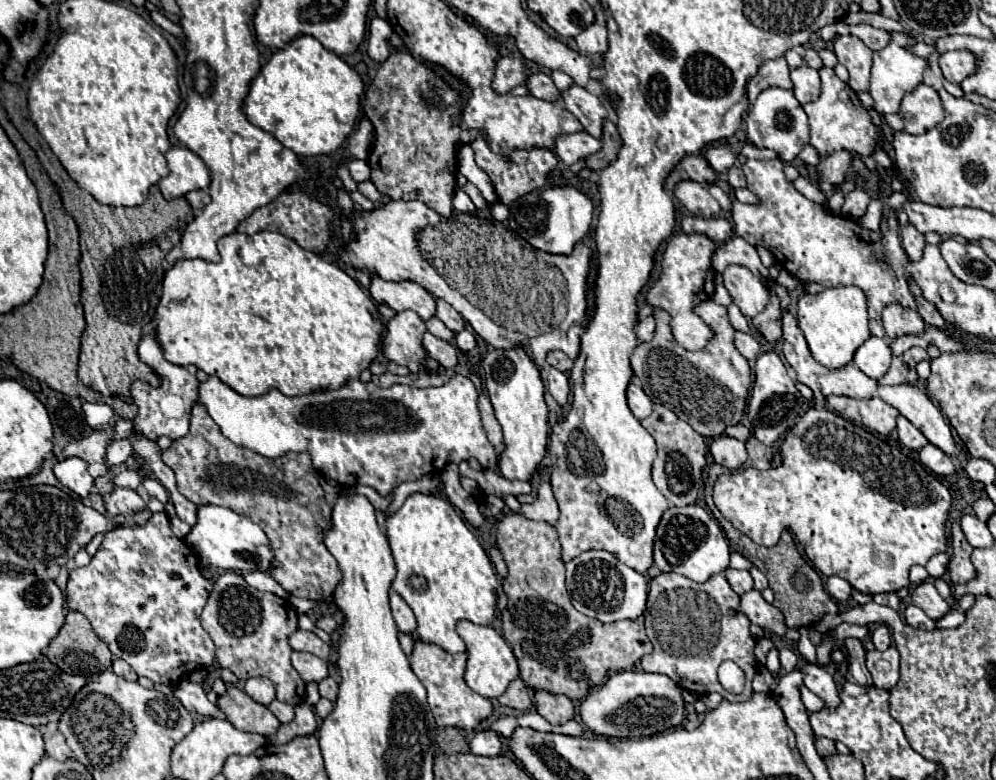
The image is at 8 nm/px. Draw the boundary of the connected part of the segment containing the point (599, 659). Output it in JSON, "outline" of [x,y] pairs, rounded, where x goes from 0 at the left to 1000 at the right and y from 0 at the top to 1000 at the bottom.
{"outline":[[[511,658],[499,673],[499,704],[511,729],[505,745],[511,771],[503,786],[503,806],[531,883],[563,888],[583,899],[595,881],[607,873],[609,863],[634,858],[646,840],[656,835],[648,804],[642,799],[632,794],[603,799],[587,791],[573,776],[567,755],[567,724],[561,714],[563,699],[555,673]]]}

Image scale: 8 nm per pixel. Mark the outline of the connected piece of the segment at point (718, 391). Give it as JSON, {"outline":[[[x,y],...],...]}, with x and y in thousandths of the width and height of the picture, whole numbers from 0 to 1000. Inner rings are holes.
{"outline":[[[714,383],[702,388],[698,399],[704,404],[708,417],[716,424],[716,432],[704,450],[686,447],[674,429],[672,401],[658,396],[658,427],[650,440],[640,442],[634,471],[644,488],[652,512],[660,512],[664,519],[674,524],[680,535],[690,540],[706,560],[724,560],[732,545],[740,545],[746,535],[748,512],[754,494],[754,473],[750,460],[738,447],[738,422],[732,414],[730,396],[716,388]]]}

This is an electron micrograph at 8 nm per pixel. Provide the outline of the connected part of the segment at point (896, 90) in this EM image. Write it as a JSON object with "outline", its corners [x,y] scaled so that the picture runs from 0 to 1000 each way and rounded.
{"outline":[[[893,40],[895,53],[891,60],[883,63],[877,68],[877,88],[874,88],[874,112],[872,119],[879,129],[877,140],[885,147],[891,145],[901,145],[903,142],[903,132],[907,127],[909,119],[915,119],[925,104],[927,104],[927,94],[931,88],[931,76],[919,71],[917,65],[913,65],[915,58],[919,58],[919,45],[917,42],[907,42],[907,40]]]}

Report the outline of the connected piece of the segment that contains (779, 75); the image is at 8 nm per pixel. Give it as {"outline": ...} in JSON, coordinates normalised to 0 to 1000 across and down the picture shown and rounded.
{"outline":[[[778,76],[778,78],[768,78],[760,96],[752,104],[750,109],[750,122],[752,122],[752,132],[756,132],[760,127],[760,122],[772,112],[784,112],[784,114],[794,114],[796,106],[792,101],[792,83],[790,78]]]}

